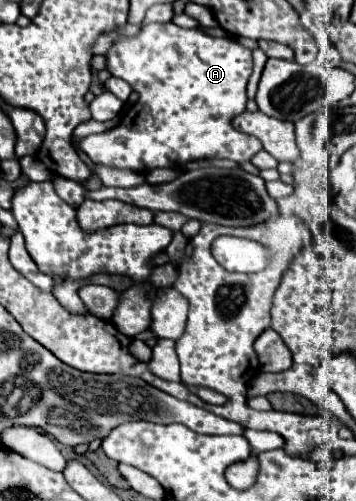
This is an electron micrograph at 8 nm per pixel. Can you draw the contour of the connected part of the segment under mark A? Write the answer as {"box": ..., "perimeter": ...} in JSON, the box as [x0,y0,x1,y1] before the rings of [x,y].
{"box":[79,23,263,175],"perimeter":[[[151,23],[141,27],[139,37],[121,39],[115,43],[105,57],[111,75],[123,77],[139,93],[139,101],[111,131],[97,133],[79,141],[79,147],[89,155],[93,163],[147,175],[159,167],[177,169],[187,161],[197,159],[231,159],[245,163],[263,149],[257,137],[241,133],[233,127],[233,117],[245,111],[245,87],[251,75],[251,49],[243,47],[239,41],[231,37],[211,37],[199,29],[183,29],[175,27],[173,23]]]}

